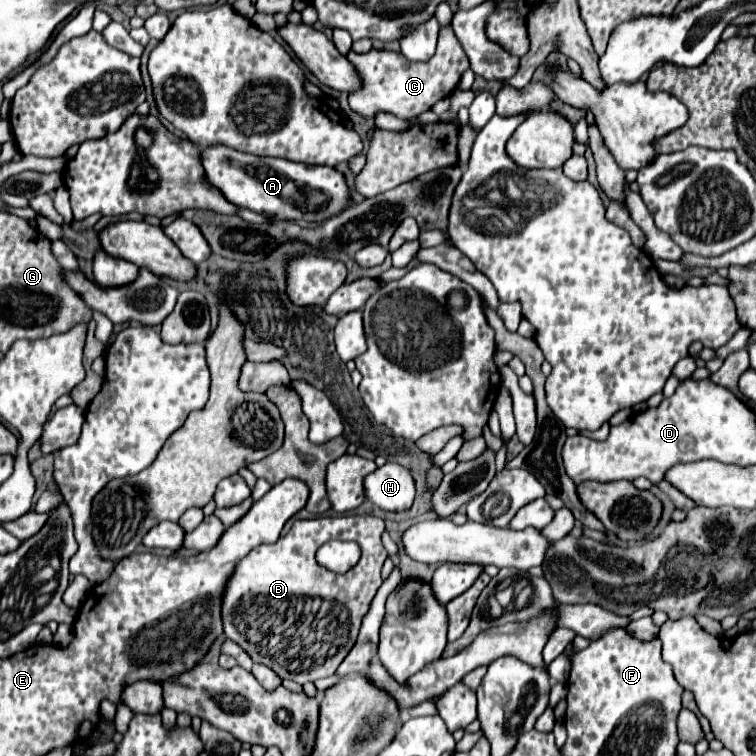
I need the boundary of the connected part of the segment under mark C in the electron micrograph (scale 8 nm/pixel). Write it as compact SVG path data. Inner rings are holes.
M442 26L438 36L438 50L426 62L408 62L400 52L392 50L376 50L372 48L366 54L358 54L354 50L348 52L348 60L360 68L360 76L364 76L364 90L356 94L348 94L350 110L360 114L362 118L374 118L378 112L390 112L402 120L414 120L422 112L430 110L438 100L448 98L462 78L462 74L470 68L470 60L462 50L458 38L454 36L452 26Z

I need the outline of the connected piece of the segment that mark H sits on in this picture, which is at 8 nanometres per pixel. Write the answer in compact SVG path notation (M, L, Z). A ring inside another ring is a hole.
M386 462L364 478L366 500L388 512L404 512L414 502L414 480L410 470Z

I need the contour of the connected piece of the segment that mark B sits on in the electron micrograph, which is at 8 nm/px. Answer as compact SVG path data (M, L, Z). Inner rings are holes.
M318 516L316 520L296 520L290 532L278 538L278 542L262 544L252 550L248 558L240 560L240 566L236 568L232 582L228 582L228 594L222 602L226 638L242 646L256 664L272 668L280 678L306 684L332 676L356 644L362 618L368 614L372 598L382 584L380 570L386 560L386 550L382 546L384 530L384 520L376 516ZM328 540L354 540L360 544L362 556L358 564L344 574L324 570L324 566L316 562L316 550ZM322 604L326 604L326 610L318 616Z

